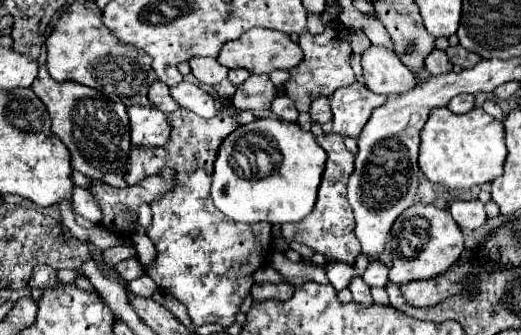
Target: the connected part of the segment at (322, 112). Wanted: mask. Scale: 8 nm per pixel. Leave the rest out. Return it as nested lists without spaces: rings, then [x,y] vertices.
[[[315,98],[311,102],[311,110],[309,110],[313,122],[317,124],[325,124],[331,120],[331,110],[329,110],[329,98]]]

